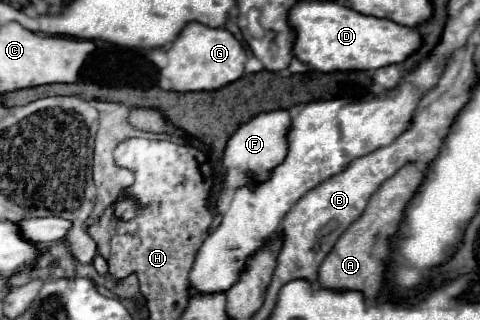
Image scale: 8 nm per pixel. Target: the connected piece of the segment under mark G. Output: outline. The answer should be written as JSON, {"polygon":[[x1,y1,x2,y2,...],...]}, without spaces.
{"polygon":[[190,22,170,46,166,56,168,66,162,70,162,76,166,76,178,92,218,90,220,86,244,76,246,50,226,28,210,28,200,22]]}

